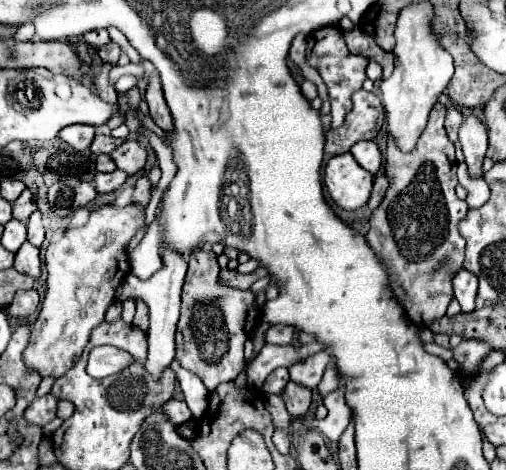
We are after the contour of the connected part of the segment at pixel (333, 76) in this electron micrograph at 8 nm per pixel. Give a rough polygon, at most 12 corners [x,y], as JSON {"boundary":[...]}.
{"boundary":[[335,26],[307,38],[307,60],[329,88],[331,128],[367,80],[367,58]]}

